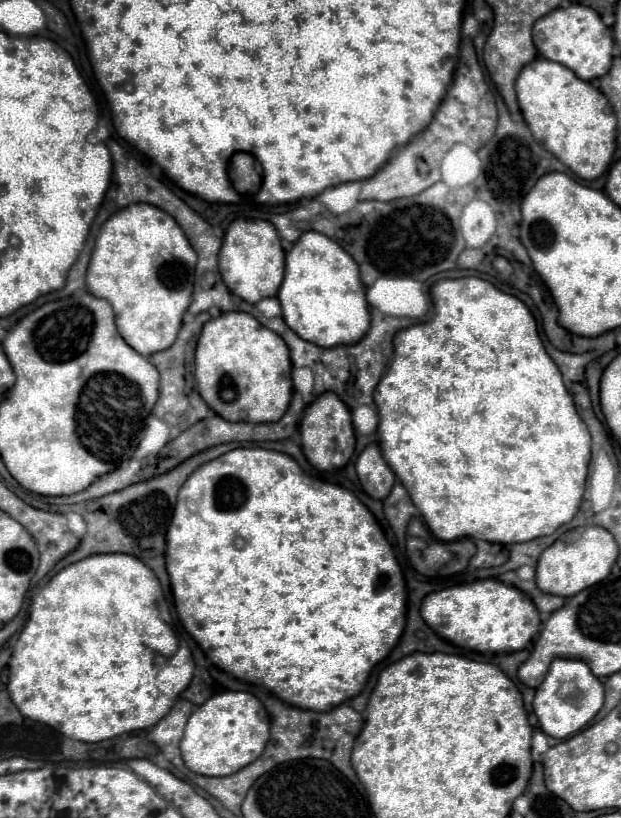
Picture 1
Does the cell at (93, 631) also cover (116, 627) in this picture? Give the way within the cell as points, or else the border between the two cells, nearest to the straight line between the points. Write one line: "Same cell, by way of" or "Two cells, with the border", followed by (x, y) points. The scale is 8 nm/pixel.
Same cell, by way of (105, 628)

